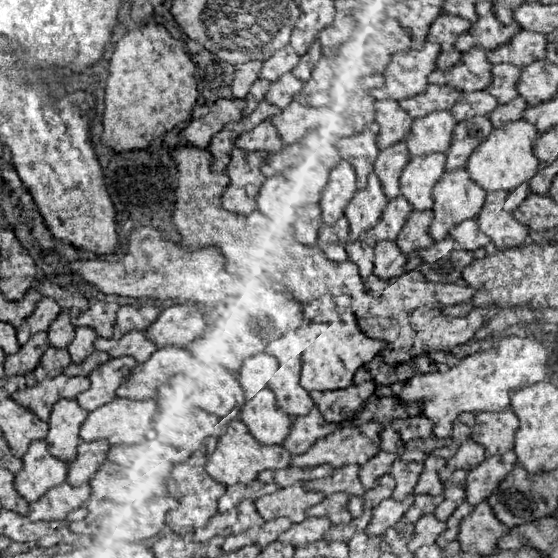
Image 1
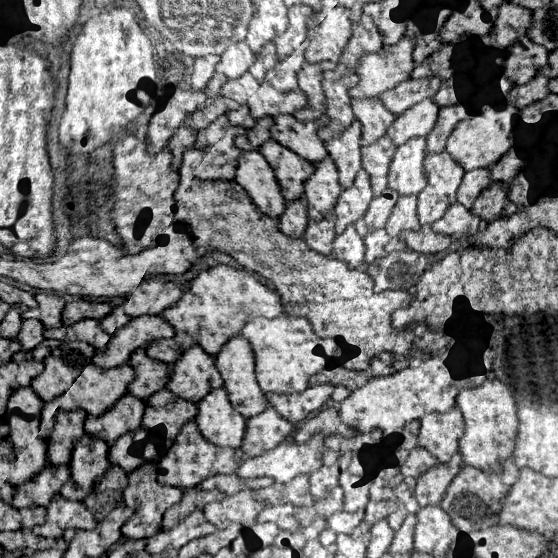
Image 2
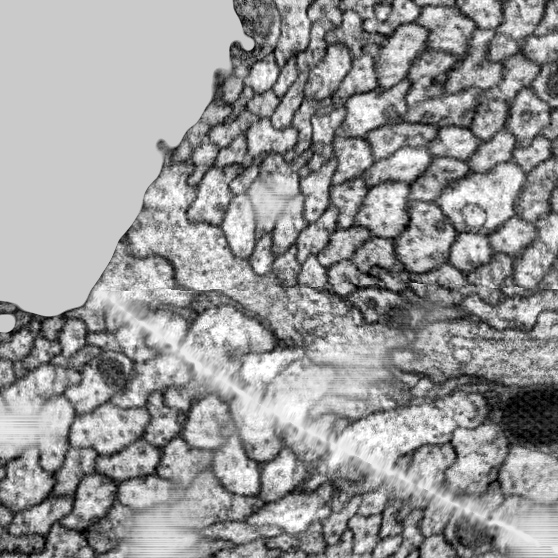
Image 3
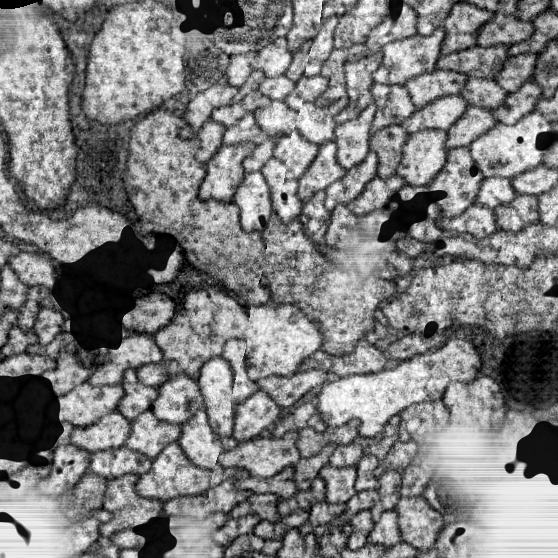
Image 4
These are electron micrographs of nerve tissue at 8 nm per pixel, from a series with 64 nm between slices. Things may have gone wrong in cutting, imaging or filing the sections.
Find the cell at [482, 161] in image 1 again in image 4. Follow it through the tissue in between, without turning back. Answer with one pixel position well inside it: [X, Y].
[507, 151]

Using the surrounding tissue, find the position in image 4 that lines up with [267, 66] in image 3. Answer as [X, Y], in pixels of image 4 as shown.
[277, 51]

